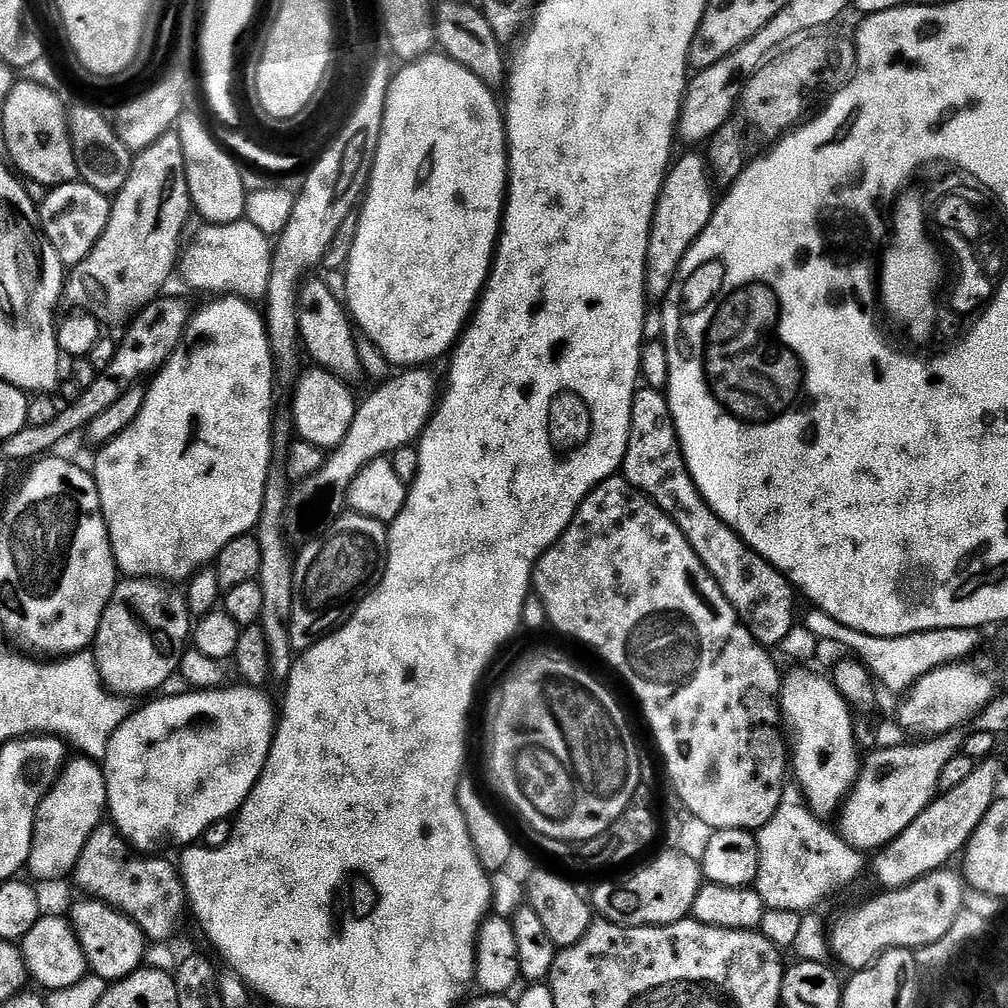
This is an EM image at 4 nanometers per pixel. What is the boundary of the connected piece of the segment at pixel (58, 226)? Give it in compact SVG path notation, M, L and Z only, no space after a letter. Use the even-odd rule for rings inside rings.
M69 182L47 189L44 201L40 204L40 228L65 265L71 266L82 260L100 240L108 225L112 200L104 196L90 182Z

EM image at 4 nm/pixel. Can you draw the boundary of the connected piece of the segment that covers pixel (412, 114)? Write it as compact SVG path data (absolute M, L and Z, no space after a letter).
M443 54L421 56L403 65L400 73L391 77L391 84L385 98L384 121L381 124L379 144L374 149L376 161L371 161L372 181L366 185L366 199L359 209L357 237L354 238L344 276L346 307L354 321L355 327L368 335L368 340L392 364L400 366L424 366L427 360L436 360L455 345L463 333L478 301L484 291L484 285L492 271L494 253L498 237L502 231L504 206L508 191L508 142L506 139L506 120L502 108L496 105L493 89L487 88L470 70L454 62Z

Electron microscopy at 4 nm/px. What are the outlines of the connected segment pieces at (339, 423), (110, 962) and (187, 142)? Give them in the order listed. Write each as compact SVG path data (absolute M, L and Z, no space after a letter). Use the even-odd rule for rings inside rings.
M312 366L309 369L309 372L304 370L299 373L298 379L294 384L294 391L291 393L291 396L293 396L292 404L290 403L290 411L295 424L294 432L301 441L312 444L316 448L321 450L335 450L340 447L340 443L346 438L358 404L355 399L352 401L352 396L348 393L349 385L340 380L339 377L333 375L332 372L326 371L325 368Z
M80 898L73 903L70 923L82 946L91 975L102 978L105 982L125 980L145 963L144 944L146 937L134 921L124 913L103 904L100 900Z
M196 124L181 133L185 151L185 174L192 205L197 215L208 218L213 225L228 224L240 218L239 211L232 210L231 192L243 195L245 193L242 170L235 162L214 142L205 128Z

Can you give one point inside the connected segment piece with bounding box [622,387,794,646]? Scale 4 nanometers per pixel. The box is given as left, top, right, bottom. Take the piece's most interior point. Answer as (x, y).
(654, 465)

